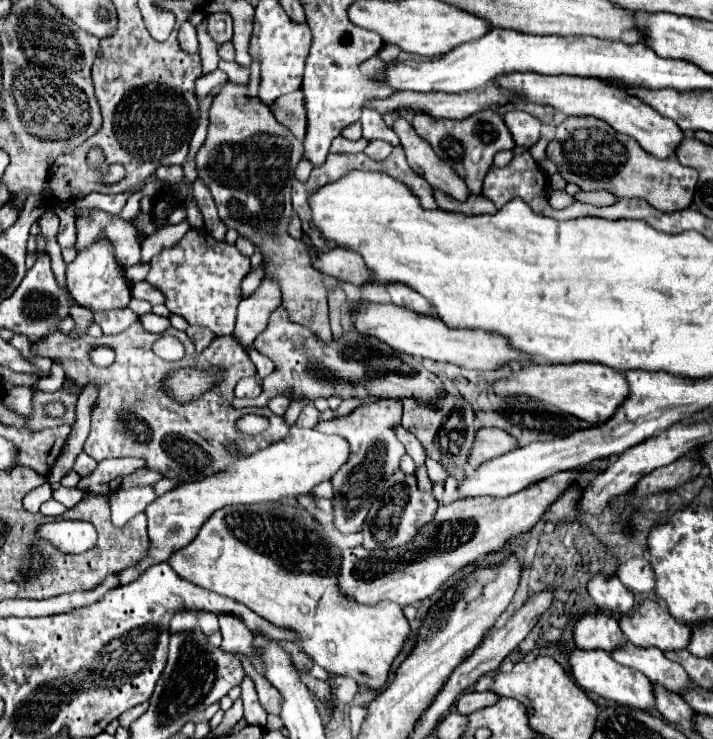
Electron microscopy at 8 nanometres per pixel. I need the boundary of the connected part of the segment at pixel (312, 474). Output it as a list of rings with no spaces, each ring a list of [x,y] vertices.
[[[292,426],[290,434],[284,440],[270,444],[268,448],[258,450],[244,460],[238,460],[224,472],[218,472],[202,480],[178,484],[176,490],[158,496],[144,510],[144,514],[148,516],[148,536],[152,544],[148,556],[138,566],[120,572],[120,584],[134,582],[150,564],[166,562],[174,550],[192,542],[192,538],[198,534],[200,526],[212,512],[224,506],[272,502],[312,492],[312,488],[318,486],[320,482],[332,480],[332,476],[340,470],[344,460],[348,460],[348,452],[350,452],[348,442],[342,436],[336,434],[330,436],[318,430]]]

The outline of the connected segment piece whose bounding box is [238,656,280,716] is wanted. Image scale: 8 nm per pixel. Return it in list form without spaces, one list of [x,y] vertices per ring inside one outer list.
[[[238,656],[238,659],[244,668],[245,675],[252,678],[255,683],[256,692],[258,692],[258,698],[260,698],[262,708],[264,708],[268,714],[280,716],[280,692],[276,692],[276,688],[272,688],[272,686],[268,684],[268,680],[256,672],[248,658]]]

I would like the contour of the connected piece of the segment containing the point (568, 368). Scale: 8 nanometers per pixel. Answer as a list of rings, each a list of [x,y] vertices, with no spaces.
[[[572,362],[572,364],[522,364],[522,368],[512,370],[508,378],[496,380],[492,390],[500,398],[508,396],[528,396],[542,400],[560,408],[566,414],[572,414],[580,420],[590,424],[606,422],[618,404],[628,396],[628,382],[622,372],[616,372],[604,364],[586,364],[586,362]]]

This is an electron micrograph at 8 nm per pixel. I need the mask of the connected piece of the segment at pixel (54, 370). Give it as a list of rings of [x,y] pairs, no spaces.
[[[53,363],[51,368],[51,375],[49,377],[42,378],[32,388],[38,388],[44,392],[52,393],[60,389],[63,385],[65,372],[61,364]]]

